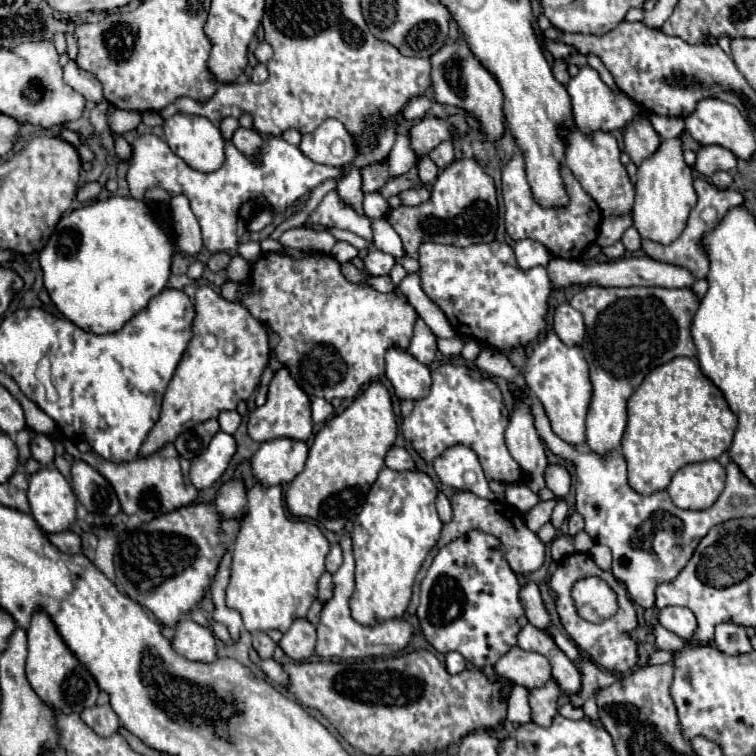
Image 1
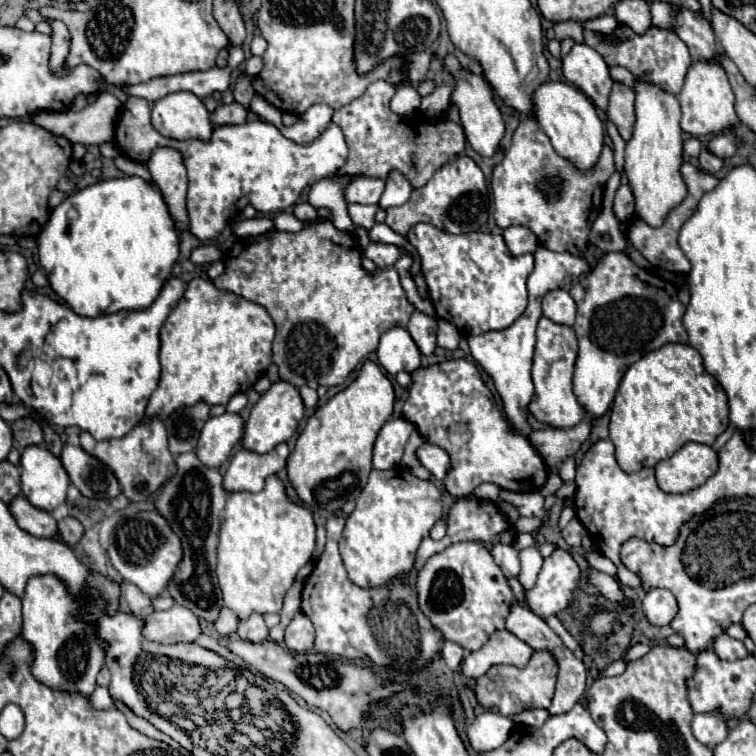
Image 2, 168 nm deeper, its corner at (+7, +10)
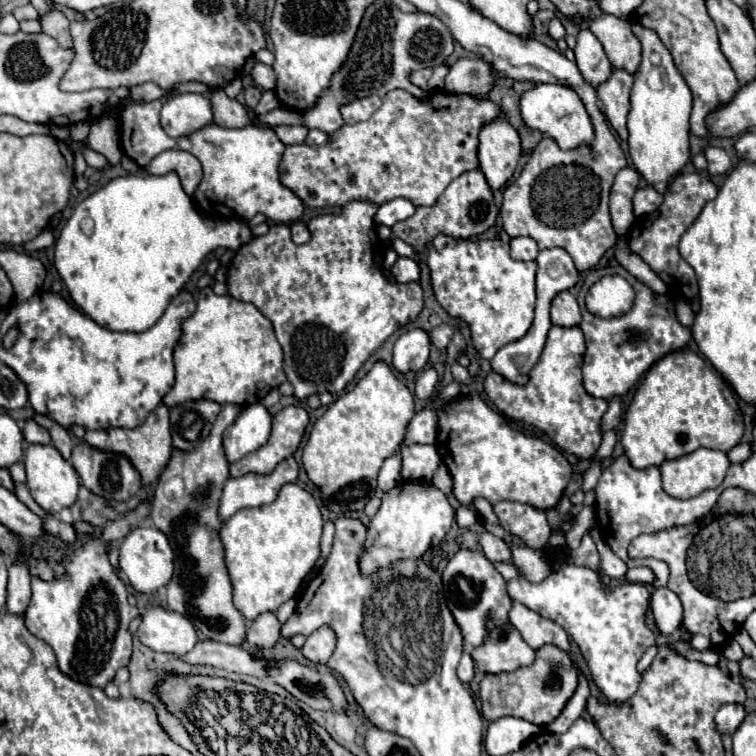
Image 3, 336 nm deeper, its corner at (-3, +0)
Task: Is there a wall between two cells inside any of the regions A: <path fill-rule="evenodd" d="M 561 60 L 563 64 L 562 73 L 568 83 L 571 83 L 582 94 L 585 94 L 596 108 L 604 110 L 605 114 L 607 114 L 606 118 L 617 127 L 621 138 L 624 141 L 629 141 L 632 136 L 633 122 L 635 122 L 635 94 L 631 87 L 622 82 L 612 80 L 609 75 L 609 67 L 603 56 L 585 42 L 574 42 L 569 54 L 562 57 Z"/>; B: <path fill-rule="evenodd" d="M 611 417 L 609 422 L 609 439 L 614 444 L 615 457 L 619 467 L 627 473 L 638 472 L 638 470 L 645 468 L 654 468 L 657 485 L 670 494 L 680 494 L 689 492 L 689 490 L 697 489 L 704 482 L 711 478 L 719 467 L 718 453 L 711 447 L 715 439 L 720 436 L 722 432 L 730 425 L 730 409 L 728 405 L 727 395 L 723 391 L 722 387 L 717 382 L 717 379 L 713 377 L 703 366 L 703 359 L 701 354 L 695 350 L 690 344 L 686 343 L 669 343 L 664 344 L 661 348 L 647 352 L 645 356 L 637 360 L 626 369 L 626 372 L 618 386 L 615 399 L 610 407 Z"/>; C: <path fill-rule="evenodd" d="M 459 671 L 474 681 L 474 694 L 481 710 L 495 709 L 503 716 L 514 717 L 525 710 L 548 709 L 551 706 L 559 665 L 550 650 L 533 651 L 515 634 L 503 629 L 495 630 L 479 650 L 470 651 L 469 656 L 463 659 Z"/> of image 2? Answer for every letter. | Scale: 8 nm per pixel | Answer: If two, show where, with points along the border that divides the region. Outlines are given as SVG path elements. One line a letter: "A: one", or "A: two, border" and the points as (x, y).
A: two, border (613, 80), (608, 95), (604, 110)
B: two, border (710, 446), (698, 441), (687, 441), (669, 457), (661, 459), (654, 467)
C: two, border (534, 651), (524, 665), (494, 664), (474, 681)

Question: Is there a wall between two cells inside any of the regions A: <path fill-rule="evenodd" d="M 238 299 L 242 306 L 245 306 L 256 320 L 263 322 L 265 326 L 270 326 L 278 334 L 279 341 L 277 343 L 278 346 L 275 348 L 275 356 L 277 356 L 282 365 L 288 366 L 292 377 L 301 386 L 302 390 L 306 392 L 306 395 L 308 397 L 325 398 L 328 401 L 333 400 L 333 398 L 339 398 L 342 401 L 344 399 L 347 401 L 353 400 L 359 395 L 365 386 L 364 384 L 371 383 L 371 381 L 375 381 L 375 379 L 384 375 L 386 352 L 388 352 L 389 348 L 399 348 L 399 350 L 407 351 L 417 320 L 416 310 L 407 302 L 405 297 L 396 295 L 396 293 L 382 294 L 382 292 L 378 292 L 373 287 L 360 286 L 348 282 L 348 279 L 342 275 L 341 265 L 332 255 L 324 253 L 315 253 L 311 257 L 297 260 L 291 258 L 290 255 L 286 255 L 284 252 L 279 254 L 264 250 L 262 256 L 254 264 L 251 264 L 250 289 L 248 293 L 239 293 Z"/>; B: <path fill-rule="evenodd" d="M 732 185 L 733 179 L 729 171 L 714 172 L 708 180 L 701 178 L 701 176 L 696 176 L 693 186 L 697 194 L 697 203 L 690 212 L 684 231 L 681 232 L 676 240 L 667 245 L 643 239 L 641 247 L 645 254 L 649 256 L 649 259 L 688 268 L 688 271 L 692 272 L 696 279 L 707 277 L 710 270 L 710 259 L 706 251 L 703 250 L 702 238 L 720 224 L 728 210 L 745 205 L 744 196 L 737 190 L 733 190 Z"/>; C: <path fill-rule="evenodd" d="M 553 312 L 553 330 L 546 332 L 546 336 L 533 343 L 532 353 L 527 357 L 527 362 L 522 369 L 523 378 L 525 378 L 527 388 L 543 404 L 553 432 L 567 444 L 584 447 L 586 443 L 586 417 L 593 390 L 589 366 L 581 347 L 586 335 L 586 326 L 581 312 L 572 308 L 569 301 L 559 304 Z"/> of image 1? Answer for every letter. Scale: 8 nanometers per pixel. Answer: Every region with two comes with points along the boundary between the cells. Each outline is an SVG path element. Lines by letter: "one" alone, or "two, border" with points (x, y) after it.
A: one
B: two, border (707, 180), (721, 190), (731, 187)
C: two, border (552, 331), (569, 346), (580, 346)

